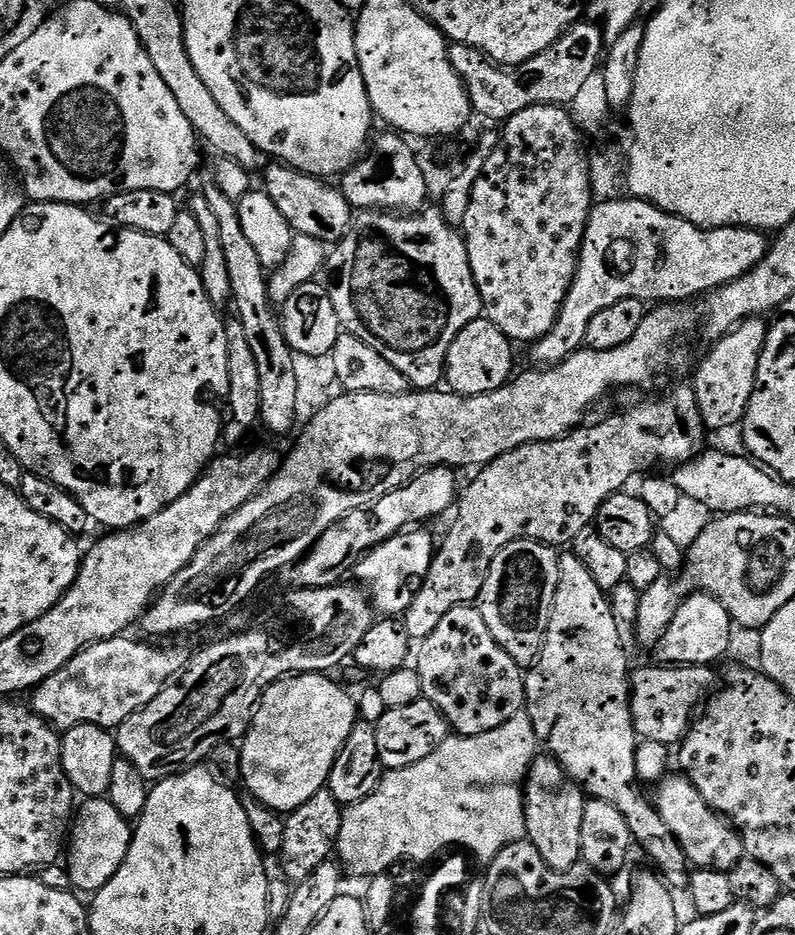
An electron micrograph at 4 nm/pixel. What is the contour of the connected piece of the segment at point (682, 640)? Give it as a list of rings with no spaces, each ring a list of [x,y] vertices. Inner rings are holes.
[[[701,591],[693,592],[685,596],[666,634],[662,634],[660,641],[655,644],[655,663],[716,666],[723,656],[725,658],[729,655],[733,627],[732,615],[728,613],[728,605],[721,597]]]

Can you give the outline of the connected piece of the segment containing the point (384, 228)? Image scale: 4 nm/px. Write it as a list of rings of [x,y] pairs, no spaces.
[[[425,206],[411,214],[397,214],[391,210],[360,210],[352,217],[352,229],[340,239],[340,243],[331,249],[326,260],[326,272],[332,275],[332,284],[327,285],[330,294],[330,302],[334,302],[334,310],[338,314],[338,322],[341,329],[348,332],[354,338],[362,338],[366,346],[374,346],[390,366],[396,367],[405,376],[409,385],[416,390],[432,390],[436,384],[445,379],[444,367],[450,346],[454,338],[467,324],[481,319],[484,311],[484,303],[478,294],[478,286],[474,282],[474,274],[470,270],[470,258],[464,245],[463,235],[453,225],[446,222],[444,213],[436,206]]]

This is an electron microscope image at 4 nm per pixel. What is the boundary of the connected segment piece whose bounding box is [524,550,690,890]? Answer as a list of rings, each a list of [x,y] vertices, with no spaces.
[[[568,550],[560,556],[560,577],[554,598],[554,610],[550,618],[548,636],[544,649],[536,663],[527,669],[524,678],[524,698],[530,722],[534,722],[537,741],[544,744],[549,753],[564,767],[569,780],[579,784],[593,800],[605,800],[610,806],[618,806],[628,819],[632,839],[648,851],[648,856],[657,864],[659,875],[673,890],[688,887],[690,865],[688,855],[674,838],[670,826],[662,822],[660,812],[640,793],[641,781],[636,775],[636,748],[638,737],[632,724],[632,682],[628,668],[628,652],[620,637],[622,626],[614,618],[609,597],[604,589],[594,582],[594,574]]]

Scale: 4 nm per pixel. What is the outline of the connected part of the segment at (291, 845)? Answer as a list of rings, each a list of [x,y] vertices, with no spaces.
[[[327,790],[314,794],[314,798],[309,798],[302,802],[302,806],[287,813],[278,859],[281,870],[292,879],[292,882],[310,878],[310,874],[314,874],[314,870],[318,870],[322,862],[333,859],[338,834],[342,830],[343,817],[344,808],[336,801],[334,794]]]

